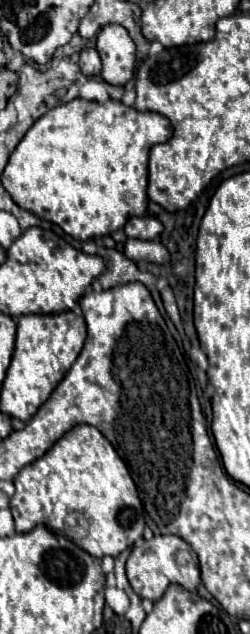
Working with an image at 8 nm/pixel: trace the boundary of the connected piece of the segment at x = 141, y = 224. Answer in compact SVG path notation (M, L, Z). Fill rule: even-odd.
M139 216L131 218L125 224L125 234L129 238L139 238L139 240L153 240L163 232L163 224L153 218L153 216Z

